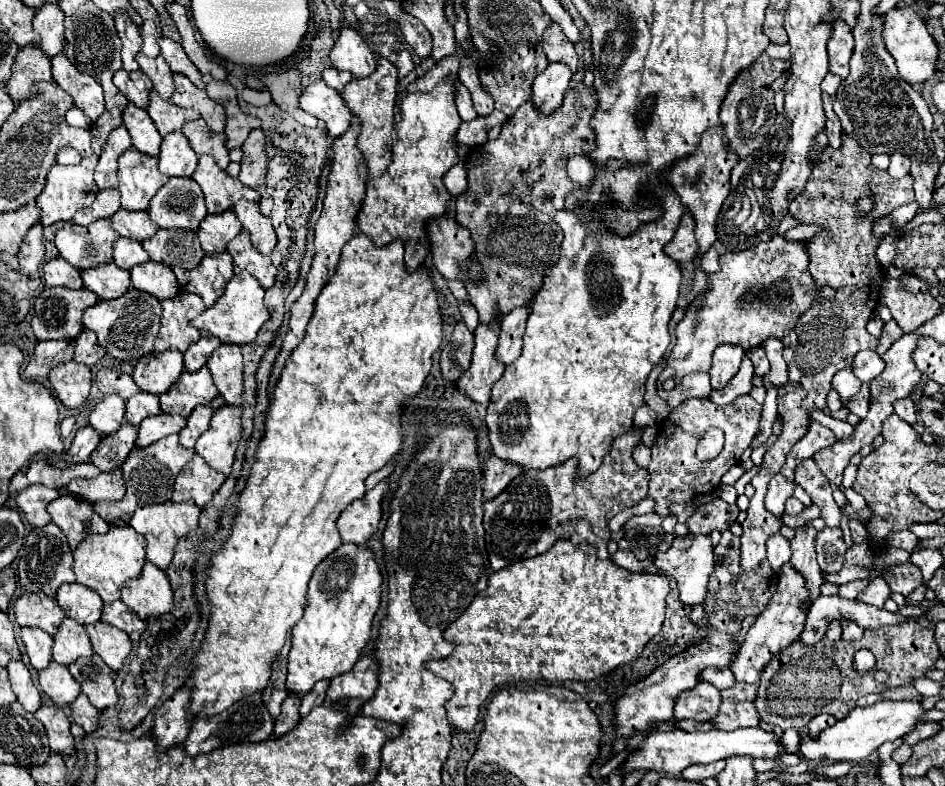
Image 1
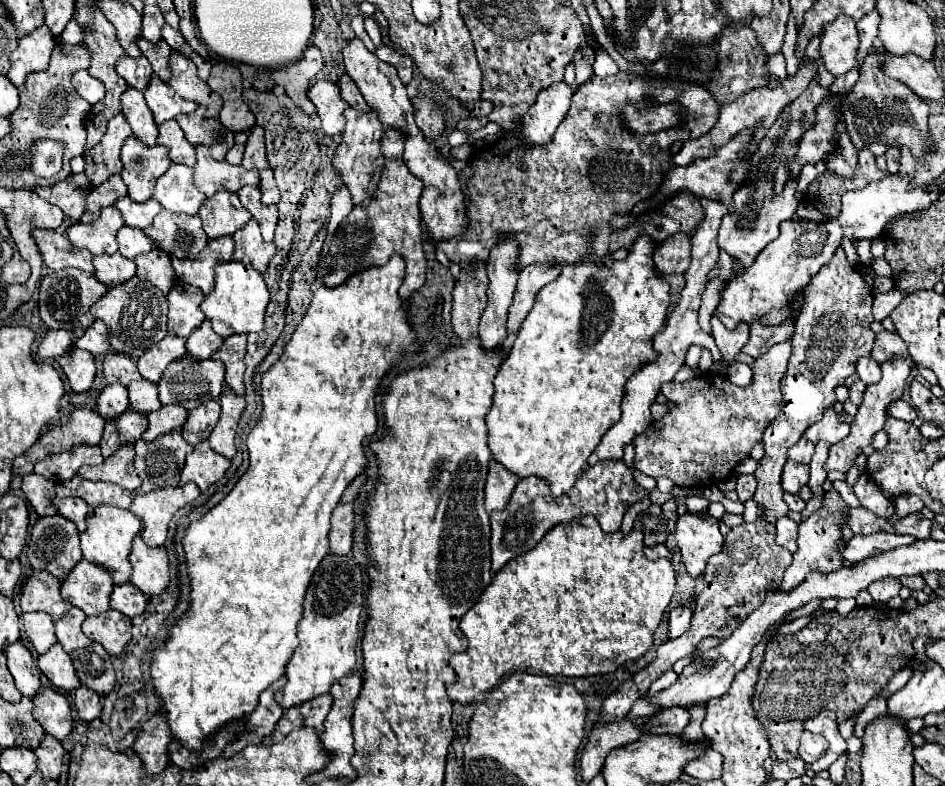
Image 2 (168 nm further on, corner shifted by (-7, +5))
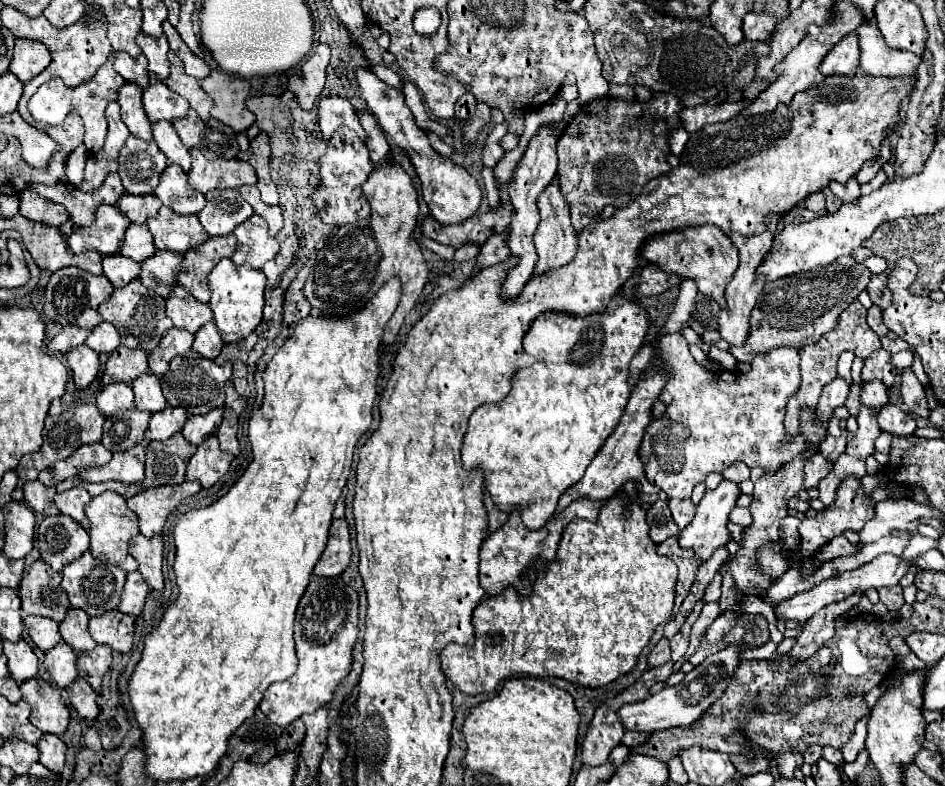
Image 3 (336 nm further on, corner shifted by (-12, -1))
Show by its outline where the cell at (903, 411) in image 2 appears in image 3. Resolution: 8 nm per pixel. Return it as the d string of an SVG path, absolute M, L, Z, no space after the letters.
M885 405L879 411L877 421L879 421L881 431L887 431L891 435L903 435L903 437L913 435L913 431L917 427L915 419L909 413L905 413L899 407L895 407L895 405Z

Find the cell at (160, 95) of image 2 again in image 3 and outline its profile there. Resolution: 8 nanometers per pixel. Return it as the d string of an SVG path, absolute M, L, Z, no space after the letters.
M149 73L149 85L143 89L143 109L149 121L173 121L175 117L183 117L189 109L187 101L179 97L179 93L167 89L167 85Z

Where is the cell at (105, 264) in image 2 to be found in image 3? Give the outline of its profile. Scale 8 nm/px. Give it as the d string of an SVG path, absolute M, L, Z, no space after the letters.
M121 253L103 257L103 275L113 283L113 287L127 285L131 279L139 277L139 271L141 271L141 265L137 261L123 257Z

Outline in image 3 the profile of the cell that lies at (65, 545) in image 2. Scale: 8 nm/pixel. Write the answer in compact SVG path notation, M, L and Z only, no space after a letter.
M67 515L45 517L37 529L41 557L61 571L89 549L89 533Z

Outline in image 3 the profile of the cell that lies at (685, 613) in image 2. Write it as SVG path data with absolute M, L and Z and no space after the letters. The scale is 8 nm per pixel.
M659 641L655 645L655 649L649 653L647 657L647 665L649 667L659 667L659 665L665 665L671 657L671 649L669 649L669 641Z

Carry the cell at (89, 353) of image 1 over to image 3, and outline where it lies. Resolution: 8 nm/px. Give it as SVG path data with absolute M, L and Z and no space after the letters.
M103 321L89 333L85 343L97 353L111 353L115 347L119 347L119 333L111 323Z

